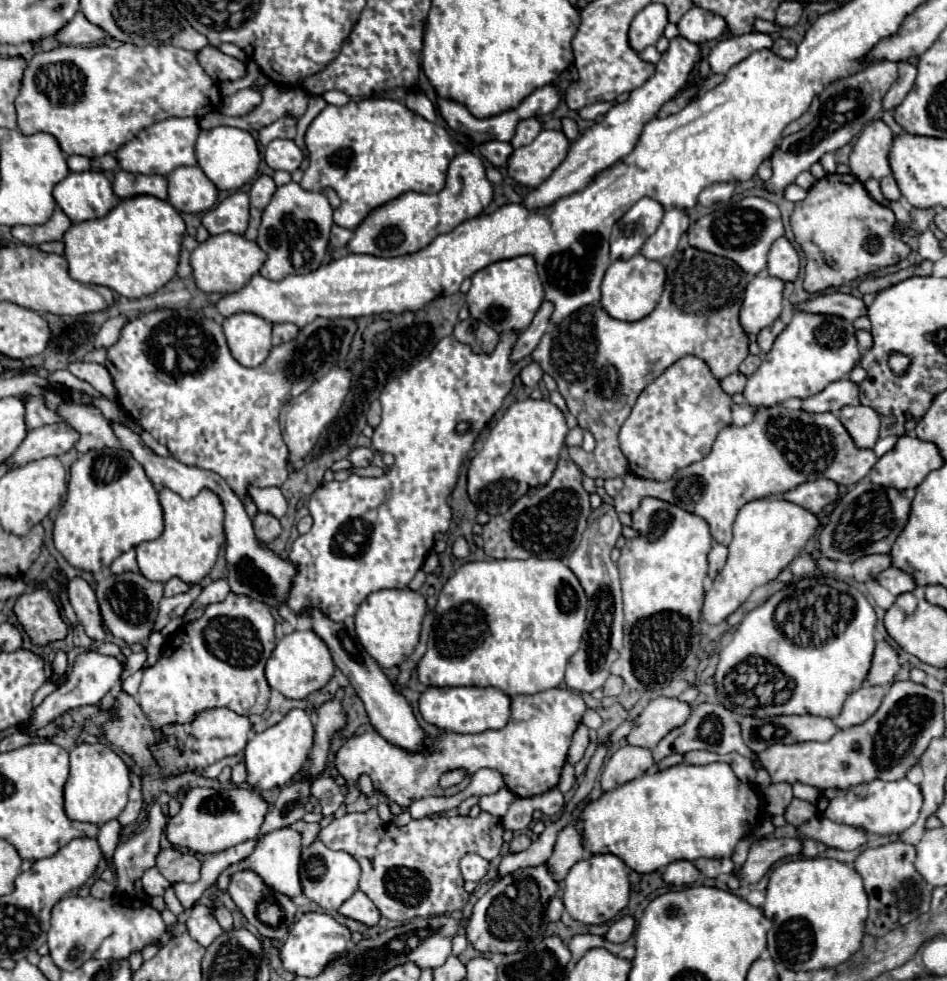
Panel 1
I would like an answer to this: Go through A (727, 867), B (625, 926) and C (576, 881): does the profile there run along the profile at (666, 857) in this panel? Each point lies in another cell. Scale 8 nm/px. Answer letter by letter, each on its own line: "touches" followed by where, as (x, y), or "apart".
A: touches (711, 857)
B: apart
C: touches (614, 855)

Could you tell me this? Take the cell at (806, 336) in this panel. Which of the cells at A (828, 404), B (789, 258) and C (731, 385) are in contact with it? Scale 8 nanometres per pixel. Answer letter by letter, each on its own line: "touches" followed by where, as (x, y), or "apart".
A: touches (824, 388)
B: apart
C: touches (745, 384)

